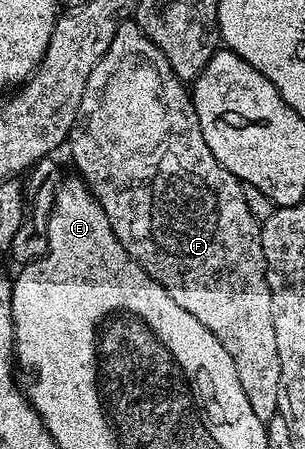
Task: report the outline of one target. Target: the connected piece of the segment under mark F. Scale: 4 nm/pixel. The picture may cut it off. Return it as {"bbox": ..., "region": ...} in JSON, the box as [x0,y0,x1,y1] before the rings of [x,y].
{"bbox":[68,19,280,423],"region":[[[127,19],[118,26],[116,35],[112,35],[112,43],[108,46],[108,51],[100,59],[100,63],[96,63],[96,67],[92,67],[92,75],[88,75],[88,87],[84,87],[84,99],[80,99],[80,111],[76,115],[76,123],[72,127],[68,138],[68,150],[70,149],[70,157],[74,160],[74,165],[77,176],[88,186],[91,195],[98,200],[100,207],[104,211],[104,215],[108,219],[108,223],[112,227],[112,231],[116,235],[116,239],[124,247],[124,251],[128,251],[131,259],[141,267],[144,272],[156,279],[156,283],[160,283],[160,287],[164,287],[168,291],[168,295],[172,295],[172,299],[176,299],[176,303],[180,303],[180,307],[184,307],[184,311],[188,311],[188,315],[196,315],[196,319],[200,319],[200,323],[204,323],[204,327],[208,327],[208,331],[212,331],[212,335],[216,335],[216,339],[220,339],[220,343],[224,343],[224,351],[228,351],[228,355],[232,355],[232,363],[236,363],[236,375],[240,375],[240,387],[244,387],[244,395],[248,395],[248,403],[252,406],[252,411],[256,413],[256,419],[263,423],[271,421],[280,409],[280,355],[276,351],[276,327],[272,327],[272,295],[268,287],[268,279],[266,278],[266,260],[264,259],[264,251],[262,250],[262,227],[259,221],[252,215],[252,211],[248,211],[248,203],[244,203],[243,184],[239,181],[236,175],[232,175],[232,171],[228,171],[216,159],[216,155],[212,155],[212,151],[208,151],[208,143],[204,143],[204,131],[200,131],[200,119],[196,119],[196,111],[191,94],[188,92],[187,86],[177,75],[172,71],[172,67],[168,63],[168,59],[164,59],[164,51],[160,51],[160,47],[156,47],[156,43],[152,43],[152,39],[148,39],[144,35],[144,31],[133,20]]]}

